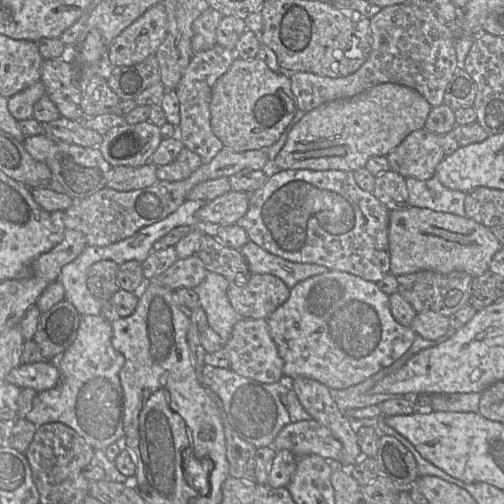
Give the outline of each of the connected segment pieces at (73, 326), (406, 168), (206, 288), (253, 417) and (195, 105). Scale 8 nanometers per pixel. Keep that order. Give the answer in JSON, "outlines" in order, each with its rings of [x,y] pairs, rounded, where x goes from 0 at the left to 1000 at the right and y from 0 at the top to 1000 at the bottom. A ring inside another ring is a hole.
{"outlines":[[[[131,593],[81,623],[65,669],[87,714],[111,718],[145,681],[161,625]]],[[[839,254],[813,264],[766,312],[774,335],[802,353],[847,357],[861,349],[883,308],[871,270]]],[[[413,538],[407,554],[385,571],[397,607],[409,621],[413,645],[444,679],[456,671],[464,645],[480,633],[452,593],[454,563],[456,558],[444,548]]],[[[411,722],[403,728],[401,742],[393,740],[393,752],[409,774],[417,774],[437,790],[442,823],[470,863],[510,891],[536,887],[567,843],[599,833],[621,833],[593,798],[577,758],[567,754],[526,762],[480,748],[454,730]],[[560,780],[569,782],[569,810],[556,794]]],[[[433,87],[419,97],[385,105],[347,177],[357,216],[353,274],[369,294],[397,310],[401,325],[419,321],[444,292],[419,254],[417,200],[425,165],[452,141],[468,117],[466,97],[456,99]]]]}

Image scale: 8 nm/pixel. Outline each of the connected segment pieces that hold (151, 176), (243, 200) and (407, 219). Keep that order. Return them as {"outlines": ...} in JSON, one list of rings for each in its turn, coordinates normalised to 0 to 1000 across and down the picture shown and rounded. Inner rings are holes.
{"outlines":[[[[300,321],[278,331],[222,331],[210,371],[246,381],[298,371],[315,361],[312,333]]],[[[456,379],[411,401],[391,419],[391,433],[421,448],[470,444],[490,423],[496,387]]],[[[817,409],[774,419],[772,425],[774,542],[786,550],[839,536],[871,542],[915,538],[935,550],[946,550],[970,536],[976,510],[998,488],[968,450],[925,429]]]]}

